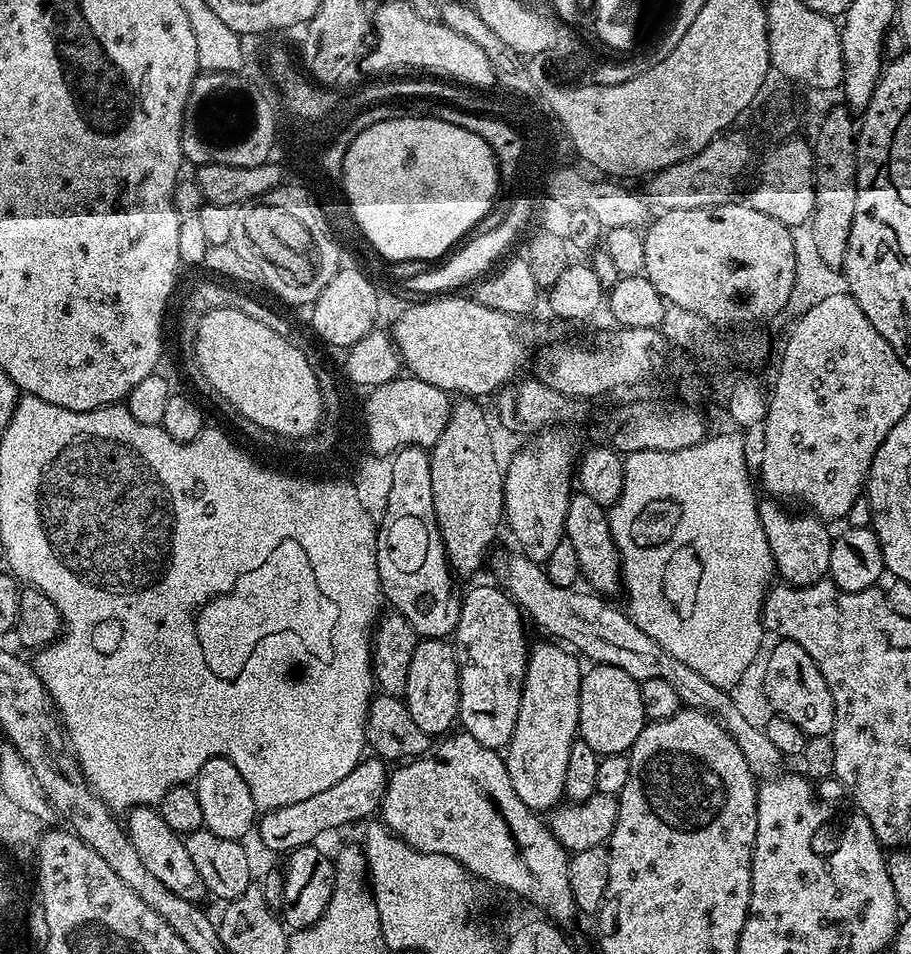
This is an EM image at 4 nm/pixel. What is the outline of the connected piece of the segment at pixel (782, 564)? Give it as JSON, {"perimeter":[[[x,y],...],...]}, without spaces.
{"perimeter":[[[776,502],[761,503],[759,505],[760,521],[762,530],[768,539],[768,545],[772,551],[772,558],[775,567],[778,569],[778,576],[785,584],[794,588],[810,588],[813,584],[828,576],[830,566],[830,550],[832,549],[833,537],[823,523],[813,515],[803,514],[791,520],[783,512],[781,505]]]}

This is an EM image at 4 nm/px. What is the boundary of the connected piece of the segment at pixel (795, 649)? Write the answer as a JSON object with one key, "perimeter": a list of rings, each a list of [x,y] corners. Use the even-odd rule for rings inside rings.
{"perimeter":[[[780,640],[777,648],[763,661],[766,670],[764,685],[768,701],[772,703],[772,712],[784,716],[798,726],[807,737],[828,736],[834,726],[834,698],[830,694],[830,686],[826,686],[826,678],[818,670],[814,658],[789,640]]]}

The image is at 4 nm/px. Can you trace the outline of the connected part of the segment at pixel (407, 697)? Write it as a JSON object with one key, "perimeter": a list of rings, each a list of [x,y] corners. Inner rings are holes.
{"perimeter":[[[424,638],[417,643],[410,658],[410,674],[403,699],[410,710],[410,718],[414,718],[414,723],[429,738],[443,737],[453,727],[451,724],[457,723],[460,714],[460,666],[456,662],[455,647],[447,639]]]}

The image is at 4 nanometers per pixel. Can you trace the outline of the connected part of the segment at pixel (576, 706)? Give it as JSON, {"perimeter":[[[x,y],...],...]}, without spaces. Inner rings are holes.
{"perimeter":[[[556,642],[548,643],[552,644],[531,645],[528,664],[524,668],[524,687],[520,690],[518,722],[506,749],[508,773],[516,796],[527,809],[537,814],[547,813],[561,803],[566,782],[566,762],[570,762],[570,746],[577,740],[580,726],[581,661],[567,647]]]}

